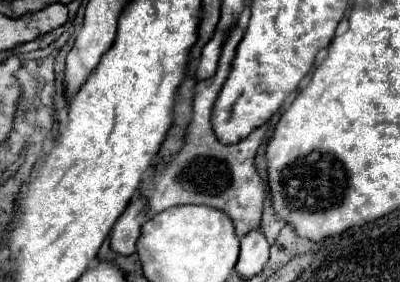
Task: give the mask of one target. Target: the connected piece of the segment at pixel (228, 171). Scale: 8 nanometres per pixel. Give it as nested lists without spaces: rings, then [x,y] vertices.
[[[239,25],[231,27],[221,47],[217,73],[211,79],[199,81],[195,85],[197,95],[193,99],[193,121],[187,131],[187,141],[183,149],[177,155],[173,155],[169,167],[161,169],[155,175],[155,179],[149,179],[149,171],[147,171],[147,177],[143,177],[141,195],[147,197],[149,201],[147,217],[157,215],[159,211],[175,207],[175,205],[195,203],[195,205],[211,205],[215,209],[225,211],[233,219],[233,225],[239,237],[243,237],[247,231],[251,231],[251,227],[259,223],[261,213],[263,213],[263,203],[267,199],[267,181],[259,175],[255,167],[255,155],[257,155],[257,149],[267,141],[269,125],[255,129],[245,141],[239,141],[235,145],[219,143],[213,133],[213,125],[211,125],[211,109],[229,75],[231,61],[235,57],[235,49],[241,37],[243,37],[241,27]]]

